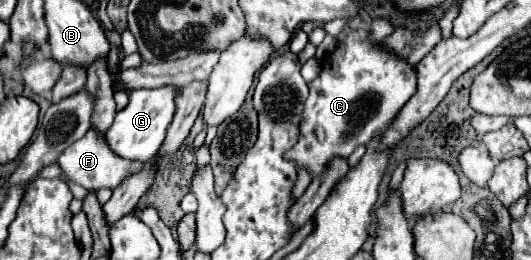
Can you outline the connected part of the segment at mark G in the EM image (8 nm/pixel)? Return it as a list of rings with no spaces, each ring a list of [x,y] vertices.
[[[166,85],[160,89],[136,89],[130,93],[130,103],[116,113],[112,127],[108,129],[108,145],[120,153],[120,157],[150,161],[166,137],[166,129],[176,113],[178,87]]]

